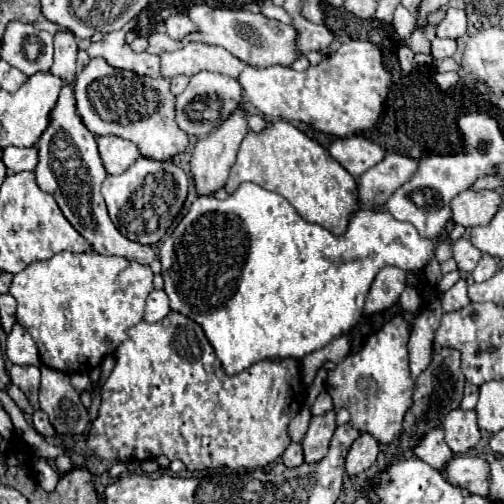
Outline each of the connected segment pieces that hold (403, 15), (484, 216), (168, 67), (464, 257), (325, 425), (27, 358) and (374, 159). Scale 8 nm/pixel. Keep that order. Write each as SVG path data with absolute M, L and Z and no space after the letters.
M398 5L396 11L394 11L394 27L398 29L402 41L406 43L406 37L408 37L410 31L416 27L416 17L414 17L412 13L408 13L402 5Z
M462 191L452 199L452 219L466 229L488 225L500 209L502 197L496 191Z
M188 43L182 49L172 53L162 53L162 75L176 77L176 75L196 75L198 71L214 71L228 77L238 79L238 75L248 67L248 63L234 57L220 45L206 45L206 43Z
M460 237L460 239L454 243L452 257L456 259L460 271L472 273L474 267L478 265L478 261L482 259L482 251L478 251L466 237Z
M326 411L324 415L310 419L310 429L302 439L304 459L308 463L320 461L328 453L328 443L336 431L336 411Z
M18 321L14 323L12 333L8 335L6 355L16 365L40 365L38 349L36 349L30 333L26 331L26 327L20 325Z
M362 135L334 139L328 151L352 177L360 177L360 173L380 163L386 155L386 151L380 145L364 139Z

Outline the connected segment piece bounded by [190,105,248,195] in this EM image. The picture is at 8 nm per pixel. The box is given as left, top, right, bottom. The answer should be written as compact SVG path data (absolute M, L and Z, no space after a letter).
M238 105L238 109L218 129L214 129L210 135L206 135L204 139L200 139L196 143L196 147L192 151L190 167L192 167L192 175L194 175L194 181L196 181L198 193L210 195L216 189L224 187L224 181L228 179L228 169L234 165L238 147L240 147L246 133L248 133L248 115L244 111L244 105Z

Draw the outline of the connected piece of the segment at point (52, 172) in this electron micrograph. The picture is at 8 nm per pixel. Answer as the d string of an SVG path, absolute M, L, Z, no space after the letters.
M60 29L54 33L54 65L50 67L50 71L62 77L66 81L66 87L62 89L56 109L52 111L52 121L48 129L42 133L42 137L36 143L40 155L36 167L36 181L42 191L50 193L56 199L64 217L90 243L92 251L100 255L126 257L140 265L150 265L156 257L154 249L126 239L110 221L104 199L100 195L100 185L106 177L106 169L100 161L94 135L84 127L84 123L76 115L74 97L72 97L72 81L76 77L76 51L78 51L76 37L68 29Z

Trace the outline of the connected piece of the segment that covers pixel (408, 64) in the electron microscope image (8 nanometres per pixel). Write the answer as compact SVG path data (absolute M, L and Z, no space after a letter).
M400 47L398 59L400 59L402 71L404 71L404 73L410 73L410 71L412 71L412 59L414 59L414 53L412 53L408 47Z

